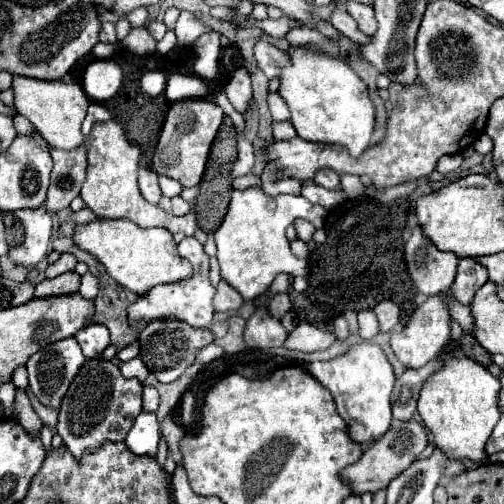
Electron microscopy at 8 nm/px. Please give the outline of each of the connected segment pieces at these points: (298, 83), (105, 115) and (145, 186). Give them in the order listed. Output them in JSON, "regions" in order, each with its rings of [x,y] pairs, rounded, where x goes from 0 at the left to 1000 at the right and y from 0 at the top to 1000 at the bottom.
{"regions":[[[[571,91],[571,131],[556,135],[552,187],[575,218],[575,242],[591,270],[611,282],[679,286],[706,313],[726,290],[742,254],[742,210],[730,194],[726,167],[679,119],[611,91]]],[[[183,198],[179,210],[175,210],[175,226],[171,226],[167,242],[163,242],[163,262],[175,266],[187,242],[210,242],[210,238],[218,238],[218,222],[214,222],[214,214],[210,214],[206,206]]],[[[278,333],[274,365],[278,365],[278,385],[286,389],[286,397],[298,405],[313,405],[313,397],[321,393],[321,381],[313,373],[313,349],[294,333]]]]}

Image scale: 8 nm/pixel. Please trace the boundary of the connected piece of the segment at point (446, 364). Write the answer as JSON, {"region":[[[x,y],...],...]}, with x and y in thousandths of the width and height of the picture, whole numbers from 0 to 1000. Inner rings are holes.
{"region":[[[877,702],[873,710],[877,730],[857,738],[837,766],[829,821],[837,825],[841,845],[861,861],[865,885],[873,885],[873,893],[881,893],[893,909],[964,917],[968,905],[960,897],[960,881],[992,833],[992,754],[984,754],[964,726],[940,718],[937,710],[901,702]]]}

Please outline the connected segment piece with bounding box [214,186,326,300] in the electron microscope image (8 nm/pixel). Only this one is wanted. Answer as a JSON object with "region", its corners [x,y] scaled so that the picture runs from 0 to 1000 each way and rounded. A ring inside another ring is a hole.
{"region":[[[500,369],[488,377],[460,377],[460,397],[452,409],[452,421],[437,444],[437,452],[425,460],[429,492],[433,492],[433,520],[437,520],[437,544],[440,552],[476,579],[480,591],[504,595],[516,583],[524,583],[548,544],[567,544],[587,550],[611,552],[611,520],[583,512],[575,500],[575,480],[567,472],[567,452],[587,437],[607,433],[621,440],[627,454],[645,446],[647,417],[631,405],[615,405],[599,389],[532,389],[520,373]]]}

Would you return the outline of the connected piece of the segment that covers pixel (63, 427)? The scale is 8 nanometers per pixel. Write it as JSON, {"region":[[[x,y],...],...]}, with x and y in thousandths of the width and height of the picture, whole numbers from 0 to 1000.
{"region":[[[202,710],[175,714],[139,758],[115,813],[111,857],[123,865],[135,893],[155,909],[167,893],[190,893],[206,877],[250,869],[266,825],[282,813],[282,762],[270,750],[246,750],[226,718]]]}

